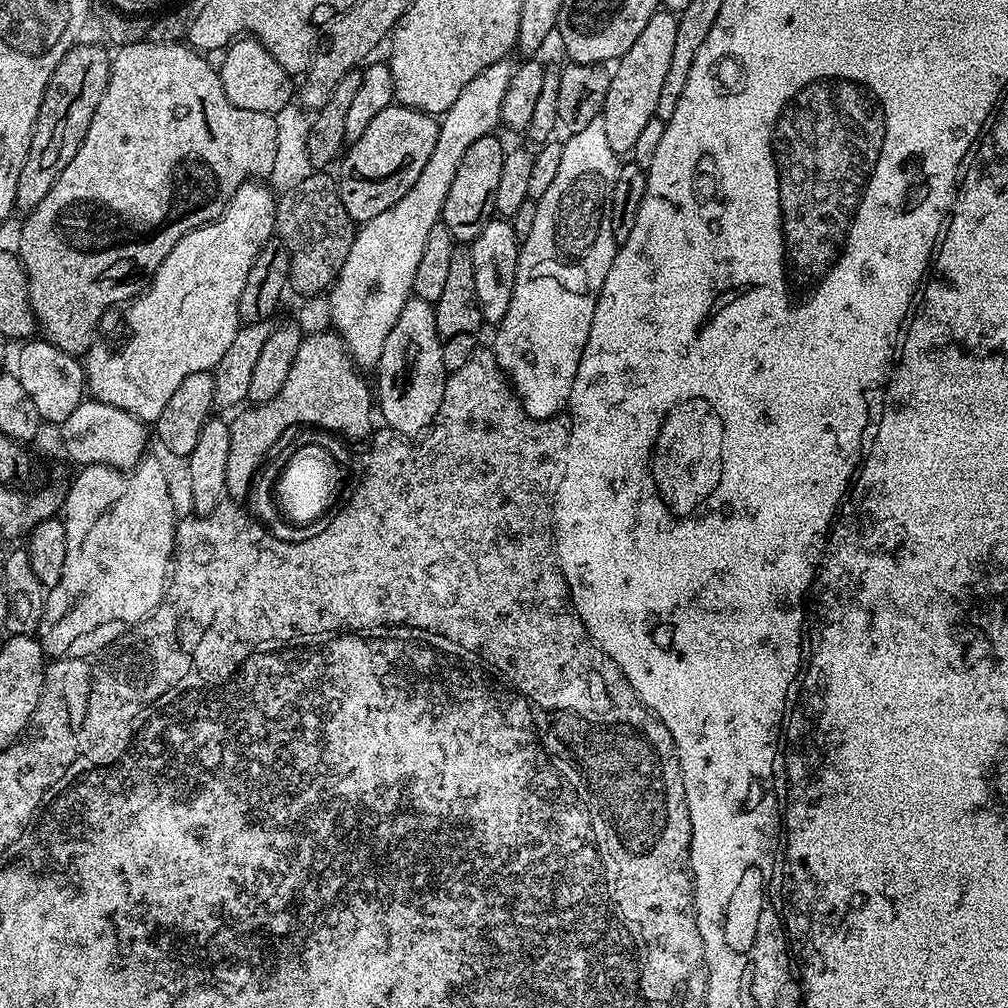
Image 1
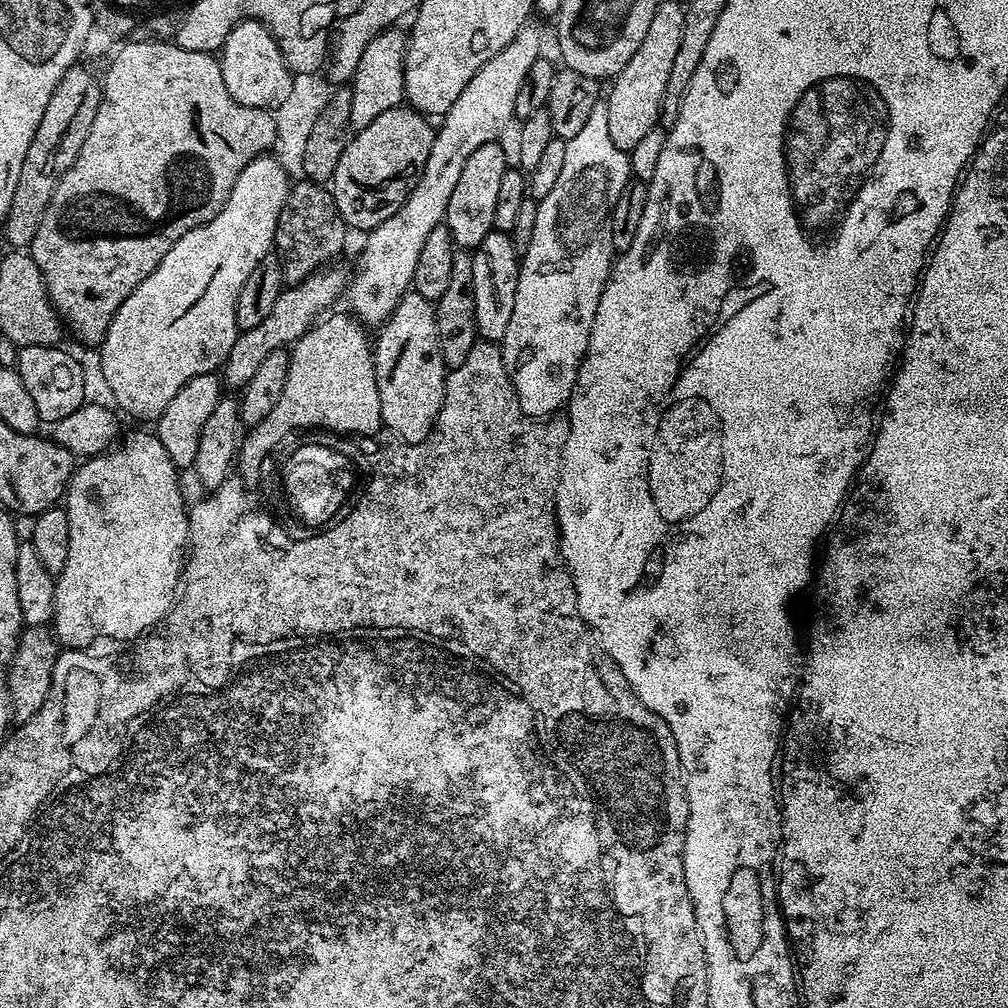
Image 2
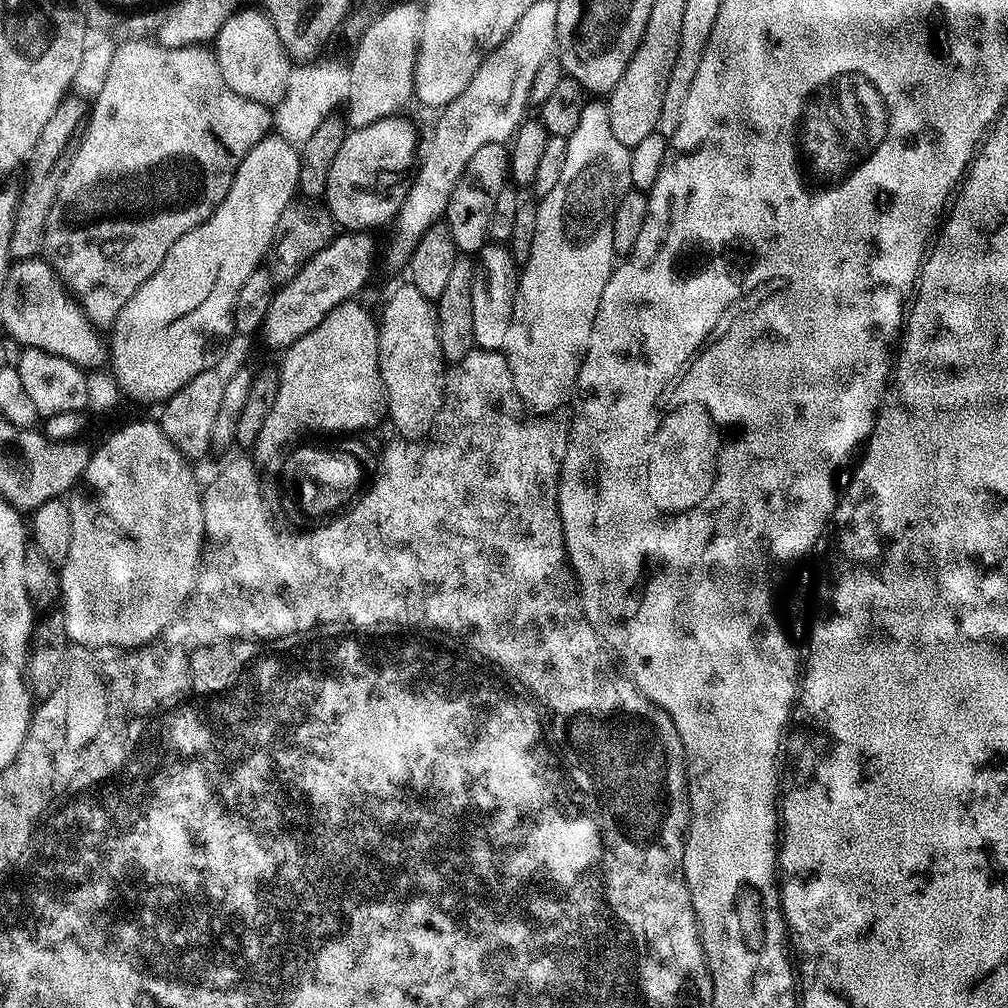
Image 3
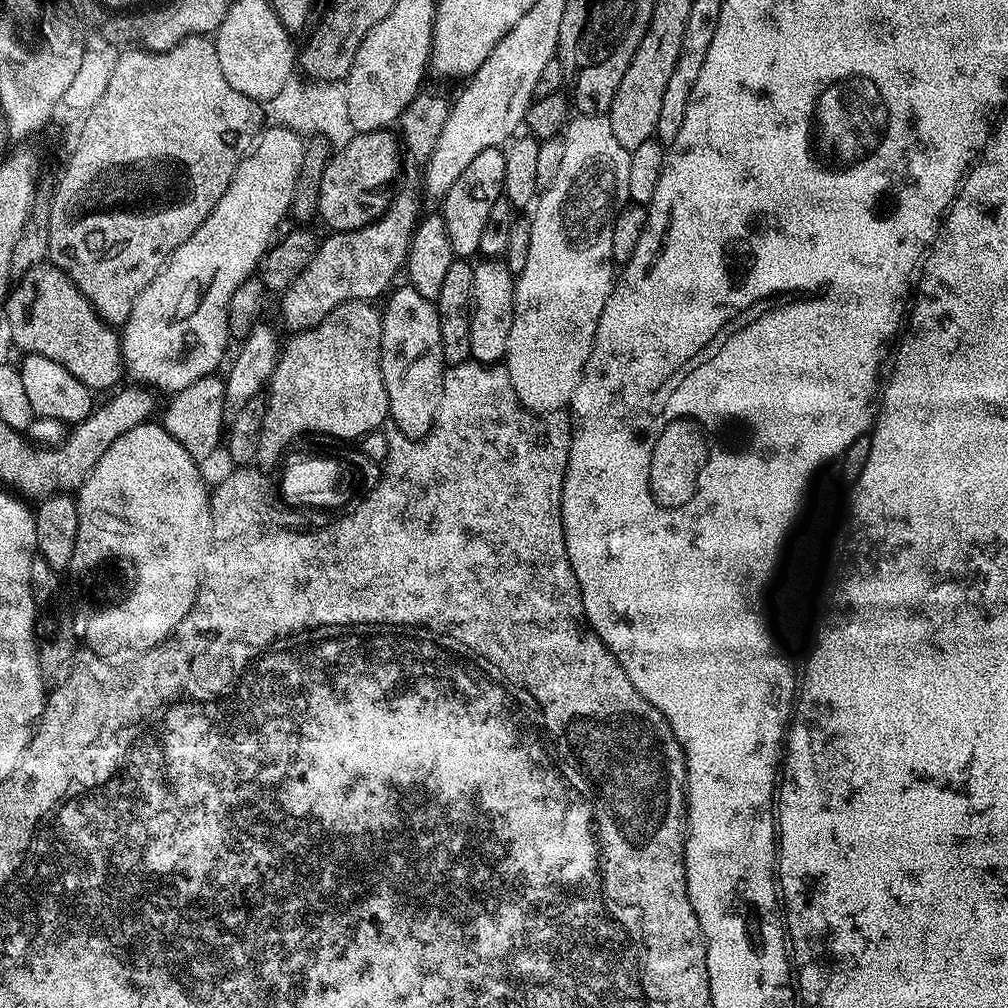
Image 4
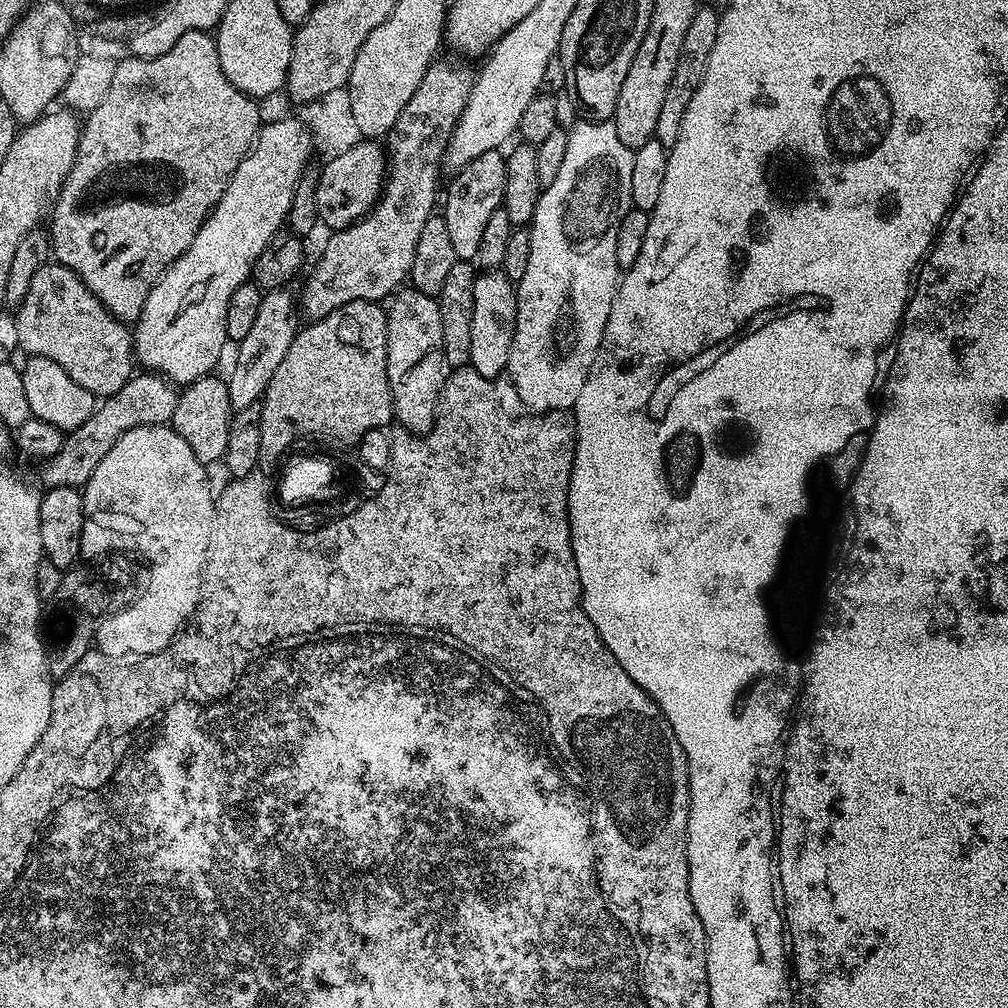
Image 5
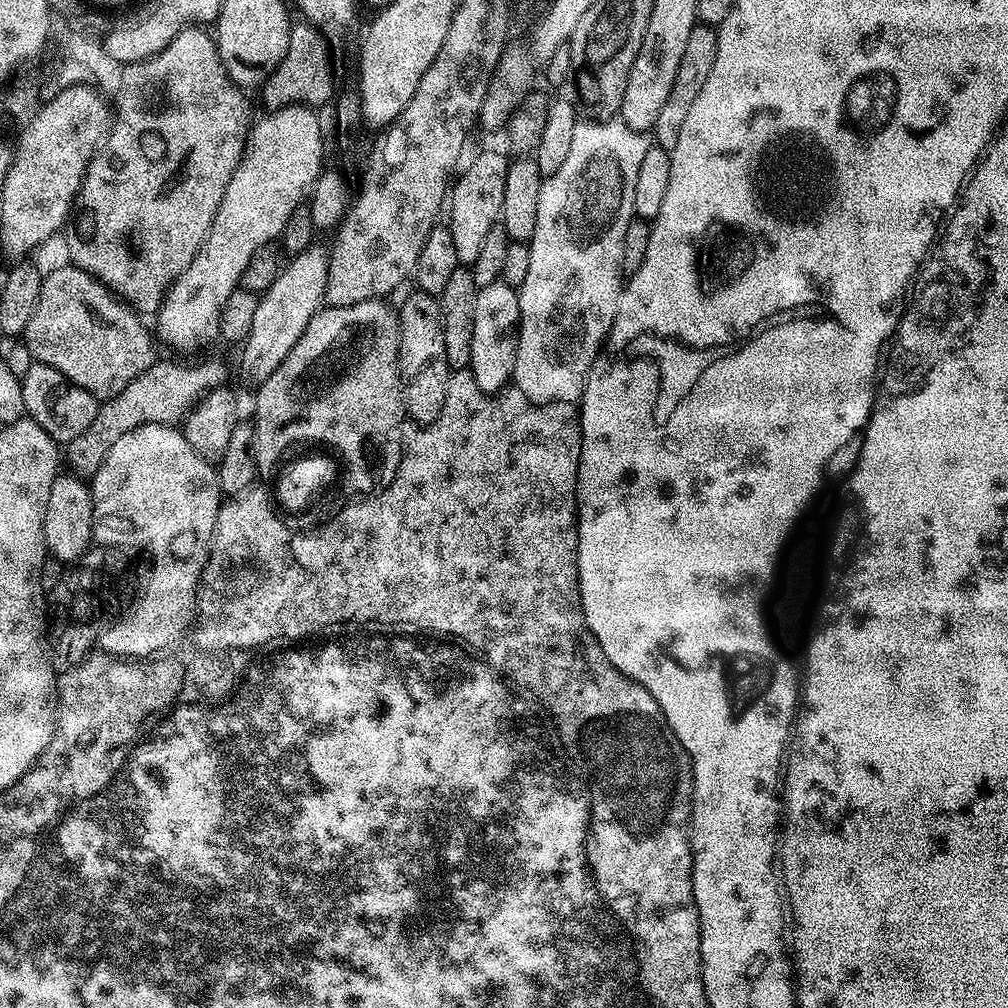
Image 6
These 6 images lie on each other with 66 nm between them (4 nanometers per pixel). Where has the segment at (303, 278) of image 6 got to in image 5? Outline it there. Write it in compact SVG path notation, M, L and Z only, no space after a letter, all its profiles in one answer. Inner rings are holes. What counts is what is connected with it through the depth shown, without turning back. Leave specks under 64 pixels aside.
M268 290L264 292L262 306L258 306L258 318L254 318L254 327L246 338L238 341L240 353L236 356L236 365L232 373L226 376L230 406L233 413L246 410L246 406L260 404L264 391L270 386L270 378L274 378L274 370L282 358L286 358L286 350L290 350L290 342L294 342L298 331L298 304L288 290Z

